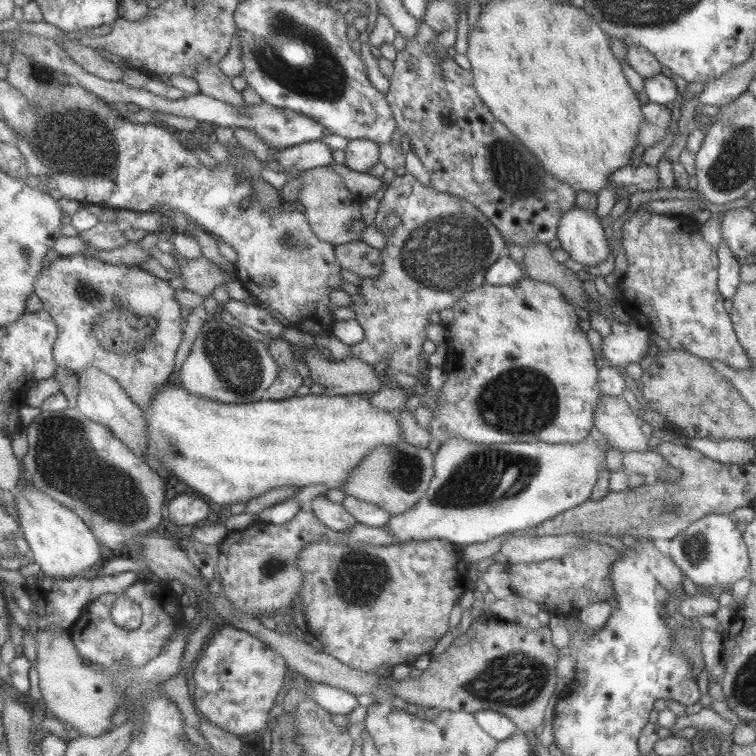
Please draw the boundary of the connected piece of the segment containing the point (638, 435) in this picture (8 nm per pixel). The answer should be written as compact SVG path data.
M623 396L599 397L593 412L593 426L603 434L610 448L627 451L651 450L639 423L639 416Z

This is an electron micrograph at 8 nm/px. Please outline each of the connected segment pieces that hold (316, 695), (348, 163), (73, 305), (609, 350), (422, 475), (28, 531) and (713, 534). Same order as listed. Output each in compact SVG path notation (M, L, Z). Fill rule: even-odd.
M311 680L309 695L311 695L319 705L323 705L325 709L329 709L334 715L347 715L351 710L359 706L359 700L357 700L355 693L346 692L329 684L323 685L315 683Z
M368 139L351 140L345 149L344 165L357 173L371 172L373 166L381 163L381 146Z
M72 254L72 256L59 256L49 265L47 270L43 270L40 277L37 278L35 290L44 302L44 309L53 315L60 330L59 338L54 347L55 361L60 367L69 367L76 373L89 367L97 367L107 374L113 375L113 378L121 383L121 386L125 388L142 410L146 410L152 404L155 391L167 381L172 380L175 364L177 364L177 352L179 352L184 340L185 322L181 319L181 316L183 316L181 302L177 300L176 290L171 288L168 280L161 280L155 274L149 274L139 267L115 265L102 262L98 258ZM115 298L121 301L122 308L117 307ZM118 309L130 310L133 318L136 316L153 316L159 322L156 332L147 339L145 347L137 353L117 354L115 351L107 350L104 346L101 346L99 339L96 337L96 330L93 329L96 319L100 318L105 312Z
M611 319L610 333L601 339L601 354L612 367L625 367L630 362L639 364L641 357L653 357L659 351L648 334L649 330L640 328L632 321L623 324Z
M404 440L389 445L383 443L369 451L361 465L351 471L344 491L359 500L375 503L390 515L396 515L411 509L425 496L434 473L434 456L427 448L413 446Z
M25 470L27 482L17 492L17 511L19 514L16 518L21 521L21 530L23 536L31 545L32 556L34 562L41 566L43 575L51 576L53 578L75 578L85 572L91 570L95 564L99 564L104 557L101 552L102 544L97 538L97 535L89 528L89 525L77 514L75 510L71 510L69 506L61 504L61 502L51 498L49 494L45 494L43 490L39 490L32 480L32 476Z
M730 513L727 514L707 514L689 524L685 530L670 538L667 554L684 573L685 578L689 578L699 591L712 592L716 586L722 587L722 591L729 591L736 580L747 577L749 559L742 533L735 527L735 520Z

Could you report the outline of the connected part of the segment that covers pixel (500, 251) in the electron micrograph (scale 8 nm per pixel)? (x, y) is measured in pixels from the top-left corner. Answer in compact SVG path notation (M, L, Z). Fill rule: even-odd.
M406 172L394 176L384 189L375 224L385 233L385 248L382 251L384 274L376 278L361 278L361 284L357 285L365 304L352 307L354 318L364 326L366 336L363 342L355 346L349 345L350 356L363 359L371 366L384 360L387 370L395 369L403 374L417 375L421 372L417 370L417 366L421 344L425 342L423 326L429 320L429 312L452 309L466 292L481 286L489 266L506 254L506 242L489 219L469 202L455 195L434 193ZM389 212L397 213L401 219L395 228L389 228L385 224L385 215Z

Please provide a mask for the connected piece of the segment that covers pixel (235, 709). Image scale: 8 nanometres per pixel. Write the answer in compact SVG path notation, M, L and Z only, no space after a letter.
M226 625L214 633L197 659L193 675L195 709L237 737L261 732L265 736L265 744L271 744L273 738L267 728L272 718L269 714L286 683L288 668L286 660L267 643L248 631Z

